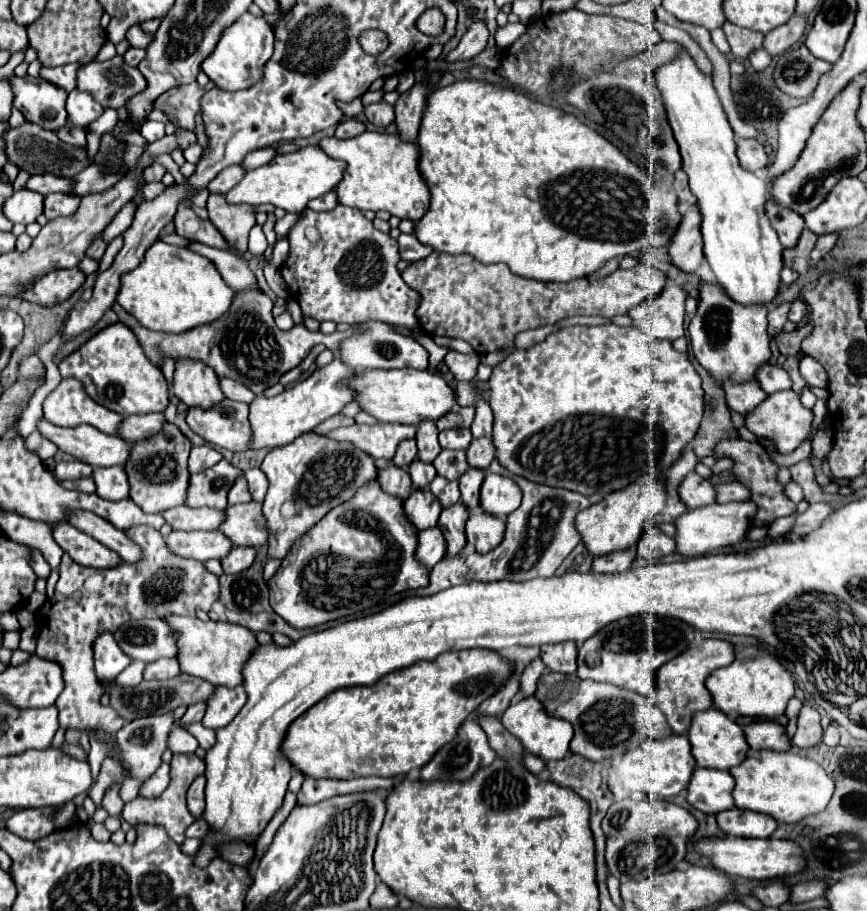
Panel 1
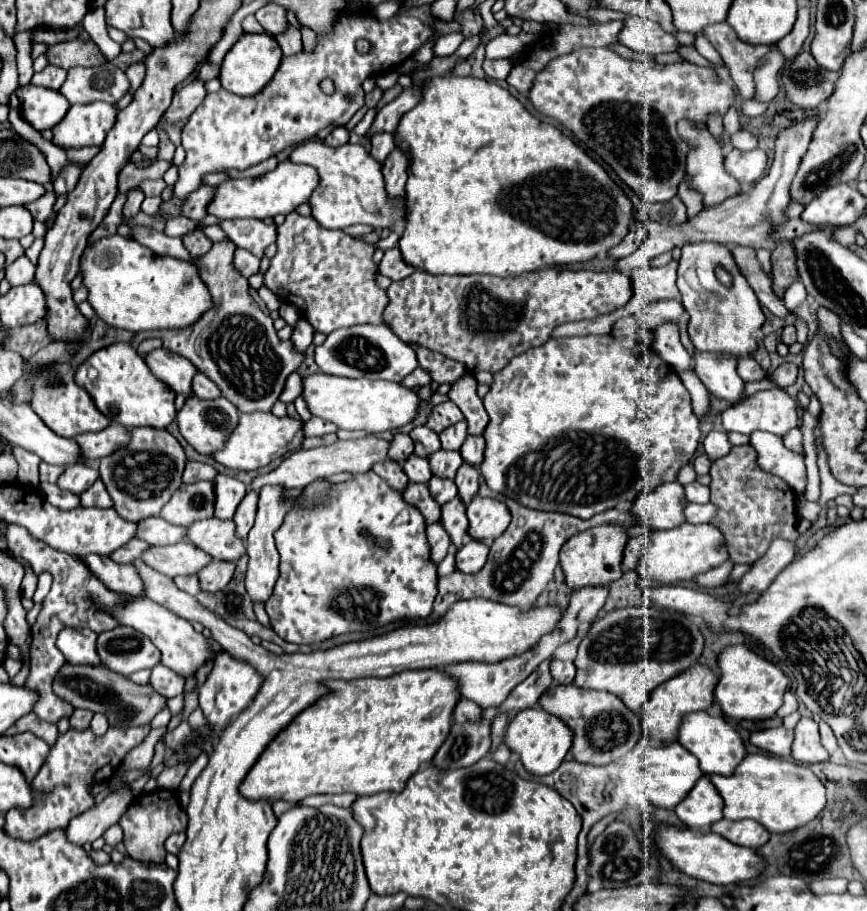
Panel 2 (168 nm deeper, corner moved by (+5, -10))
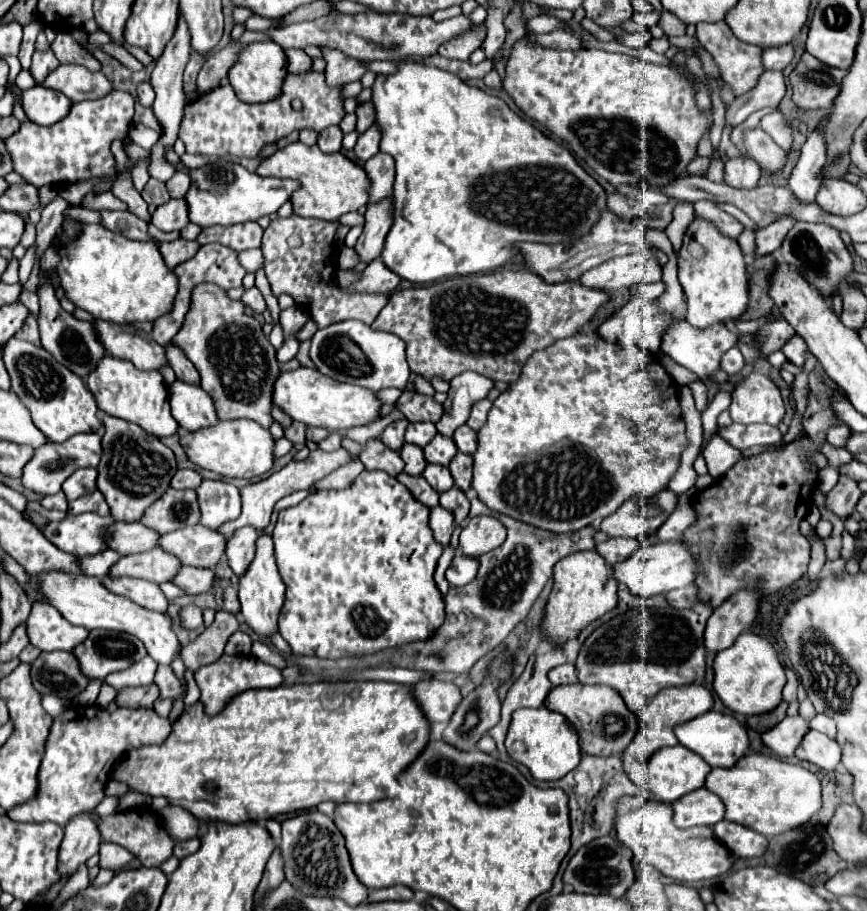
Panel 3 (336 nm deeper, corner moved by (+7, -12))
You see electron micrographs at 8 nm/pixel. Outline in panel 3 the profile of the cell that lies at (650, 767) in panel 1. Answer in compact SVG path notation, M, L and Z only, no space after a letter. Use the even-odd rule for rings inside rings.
M674 745L674 747L662 747L658 753L654 753L654 757L650 757L648 765L648 791L652 793L654 799L660 799L664 803L672 803L696 789L700 789L704 785L706 775L712 771L710 765L706 765L706 761L702 761L702 757L698 757L694 751L684 749L682 745Z

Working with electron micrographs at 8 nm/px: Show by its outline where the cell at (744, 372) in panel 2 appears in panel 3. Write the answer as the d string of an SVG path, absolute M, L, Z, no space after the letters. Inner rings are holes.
M738 347L728 349L728 351L722 355L722 359L720 359L720 369L726 371L728 375L736 375L742 367L744 367L744 357L742 357L742 353L738 351Z

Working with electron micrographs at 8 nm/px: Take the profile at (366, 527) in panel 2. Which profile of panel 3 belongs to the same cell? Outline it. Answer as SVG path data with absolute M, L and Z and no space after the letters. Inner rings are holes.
M364 469L348 489L316 491L316 493L308 495L302 503L278 513L278 521L276 521L272 539L274 539L274 557L276 557L278 573L286 585L286 605L284 605L282 617L280 617L280 635L286 639L286 643L292 647L294 653L322 657L322 659L362 657L366 653L378 653L382 649L400 647L404 643L424 641L442 625L444 601L442 601L442 593L438 591L438 587L434 583L434 569L436 569L436 563L438 563L444 547L440 543L436 543L432 537L432 529L428 525L428 511L430 509L426 505L416 501L412 497L412 493L402 483L398 483L394 477L390 477L388 473Z

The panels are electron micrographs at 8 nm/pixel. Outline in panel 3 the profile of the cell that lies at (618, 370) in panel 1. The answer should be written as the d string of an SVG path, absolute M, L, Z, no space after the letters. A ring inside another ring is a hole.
M578 333L576 337L558 339L554 345L534 353L534 357L530 357L530 361L524 365L522 377L510 385L510 391L500 393L500 397L492 403L492 409L488 413L484 427L478 431L478 449L474 453L472 487L476 489L478 499L494 513L508 515L536 529L546 529L552 533L570 533L570 531L588 527L596 521L602 521L604 517L612 515L626 499L634 495L654 497L654 493L660 493L662 489L666 489L670 477L676 473L680 465L680 453L686 447L686 441L688 439L686 439L684 417L682 417L682 409L678 401L678 385L668 375L660 359L646 351L640 351L640 359L628 359L622 353L620 345L606 343L598 333Z

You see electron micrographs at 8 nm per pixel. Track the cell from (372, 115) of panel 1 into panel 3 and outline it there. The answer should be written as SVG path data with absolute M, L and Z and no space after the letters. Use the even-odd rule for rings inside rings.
M378 153L364 163L364 171L370 179L368 185L368 205L380 203L392 195L394 185L394 159L386 153Z

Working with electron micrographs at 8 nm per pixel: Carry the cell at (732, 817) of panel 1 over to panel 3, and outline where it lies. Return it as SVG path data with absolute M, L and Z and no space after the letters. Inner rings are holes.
M720 821L712 827L718 841L722 841L736 857L762 857L768 847L768 839L744 825L734 825L730 821Z

